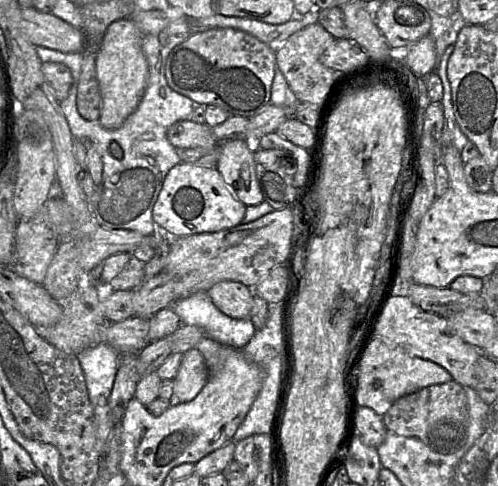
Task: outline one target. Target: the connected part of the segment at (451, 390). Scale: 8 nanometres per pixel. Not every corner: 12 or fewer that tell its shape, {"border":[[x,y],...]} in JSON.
{"border":[[455,380],[399,398],[389,431],[442,454],[466,442],[468,401]]}

